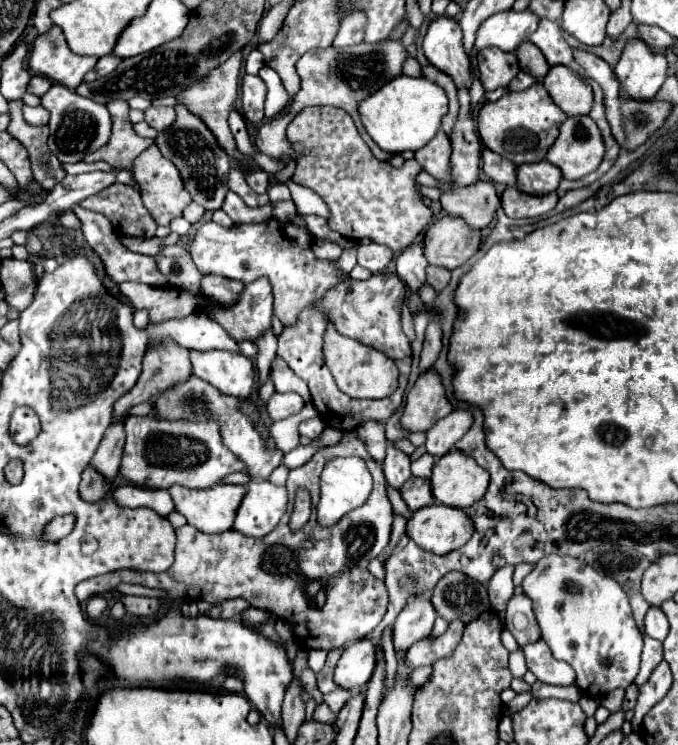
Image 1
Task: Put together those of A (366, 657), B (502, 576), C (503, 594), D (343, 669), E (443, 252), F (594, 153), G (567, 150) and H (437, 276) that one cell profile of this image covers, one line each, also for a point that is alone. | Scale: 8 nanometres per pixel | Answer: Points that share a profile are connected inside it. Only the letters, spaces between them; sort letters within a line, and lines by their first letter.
A D
B C
E
F G
H

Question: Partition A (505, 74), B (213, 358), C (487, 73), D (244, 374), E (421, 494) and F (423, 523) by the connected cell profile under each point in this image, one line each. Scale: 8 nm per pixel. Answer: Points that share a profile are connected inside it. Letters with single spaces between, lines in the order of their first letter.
A C
B D
E
F

